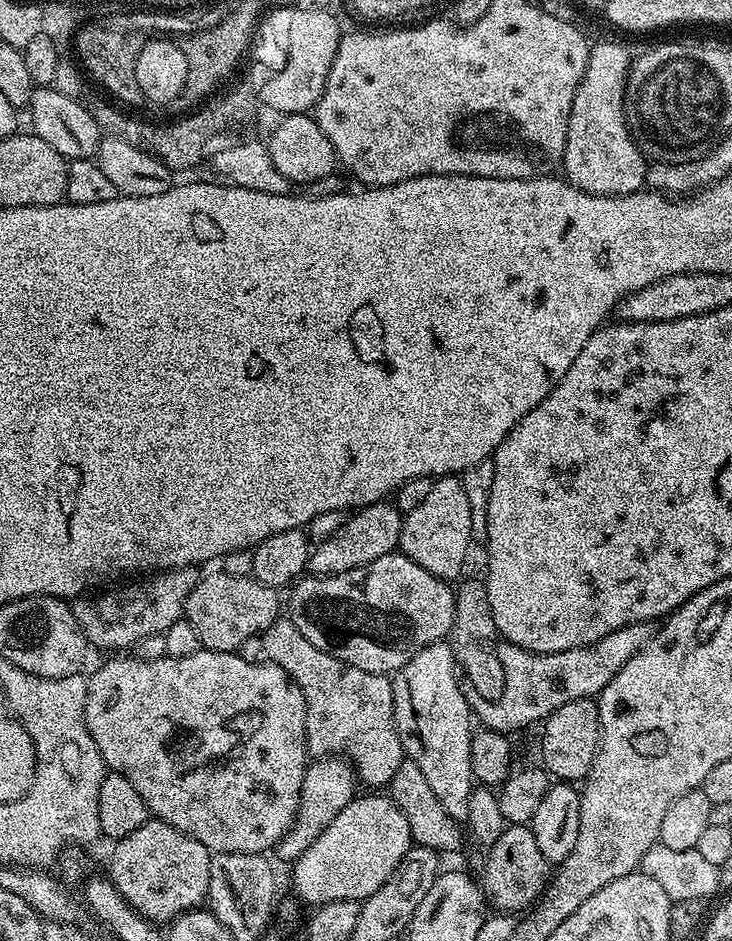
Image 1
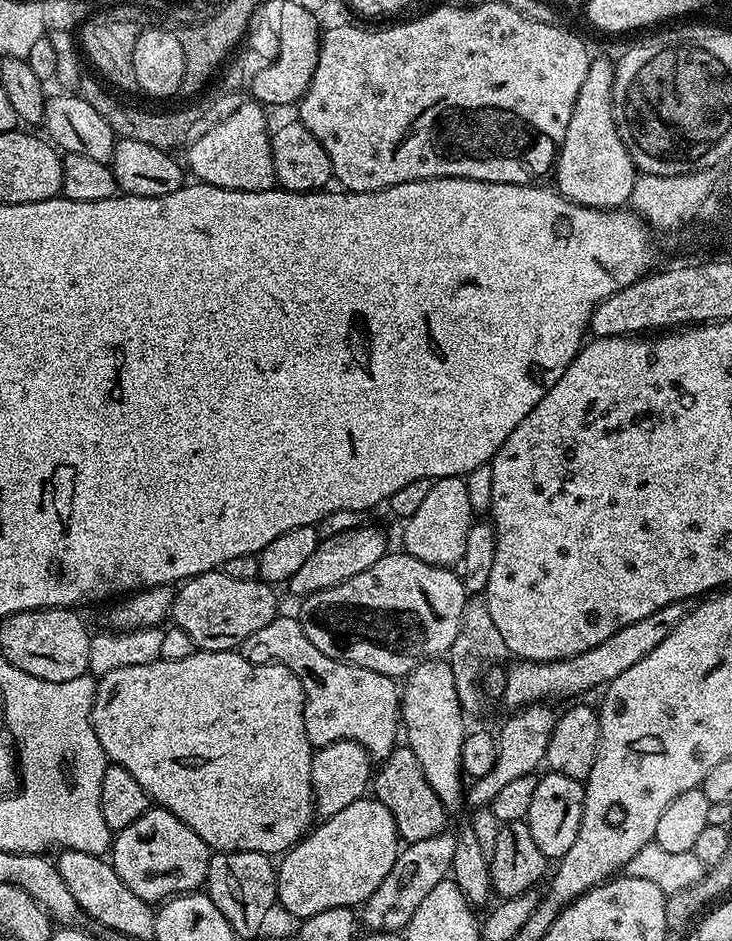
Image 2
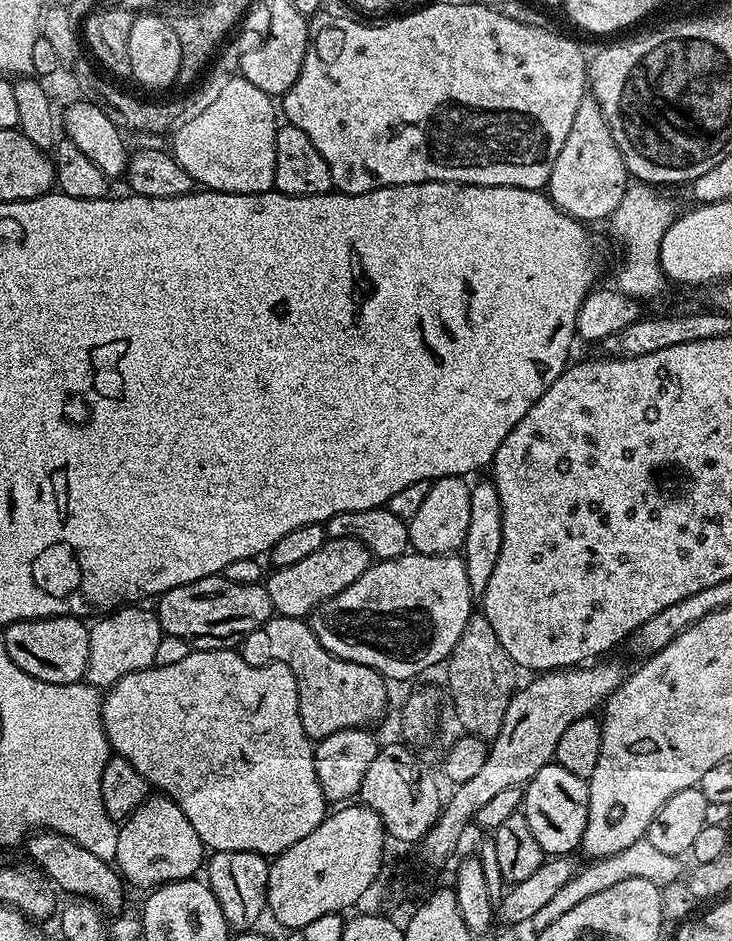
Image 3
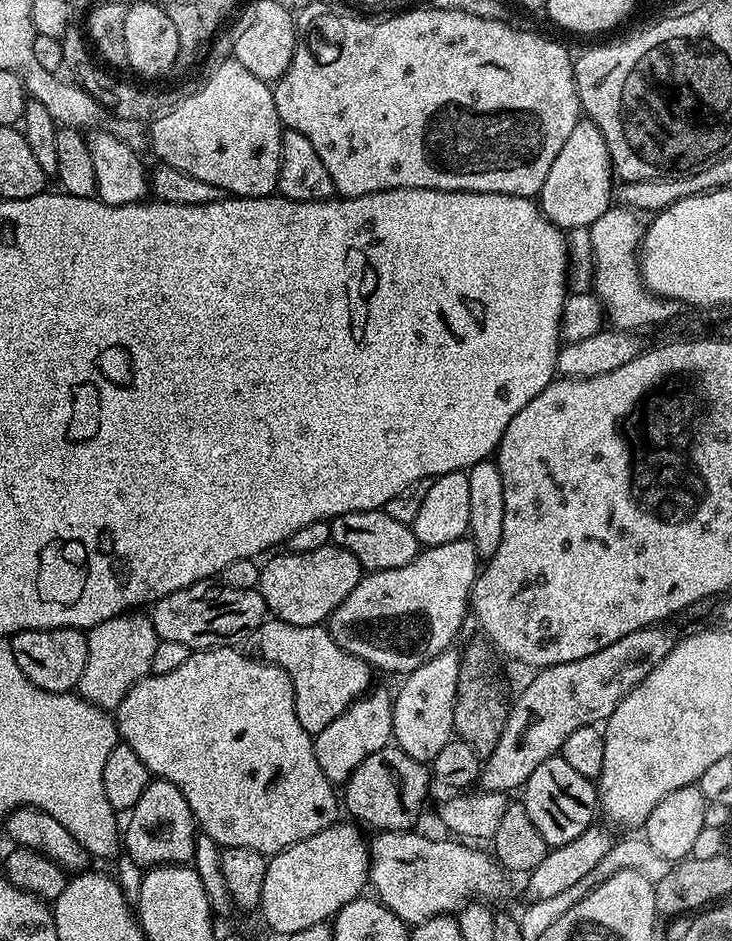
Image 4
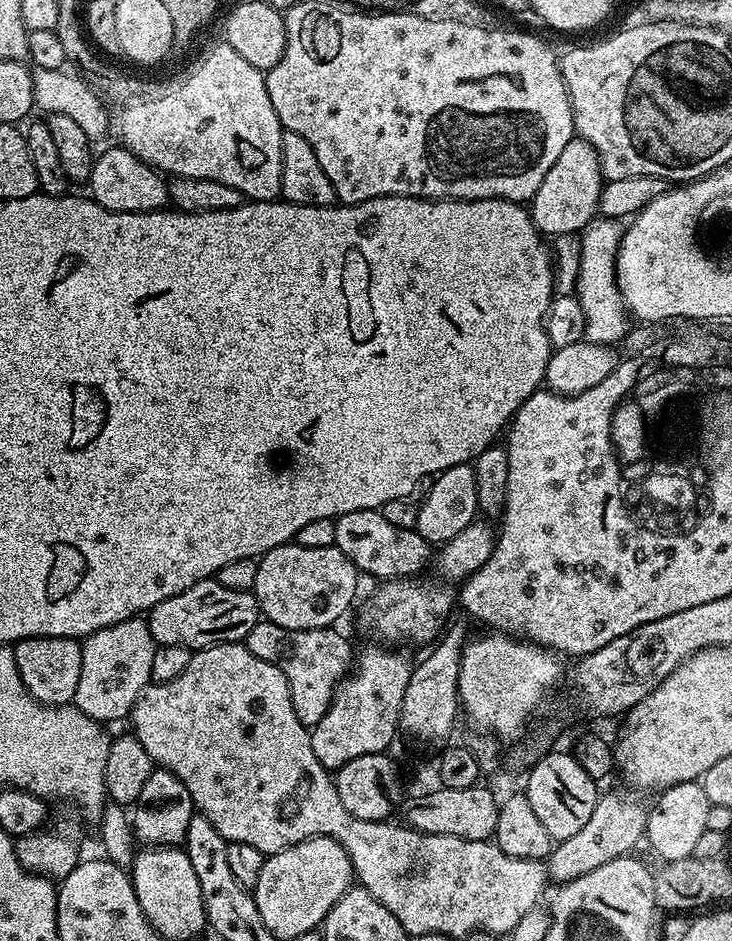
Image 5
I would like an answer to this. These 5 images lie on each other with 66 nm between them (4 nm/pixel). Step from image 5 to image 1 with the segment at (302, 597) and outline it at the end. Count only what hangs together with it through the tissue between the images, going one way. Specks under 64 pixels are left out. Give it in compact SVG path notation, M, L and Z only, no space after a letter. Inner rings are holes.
M381 502L355 509L345 519L343 526L334 530L334 534L330 534L330 538L315 545L312 555L308 558L307 571L313 576L333 576L346 570L364 568L374 562L374 558L382 558L397 551L403 525L404 516L396 509L395 503Z

